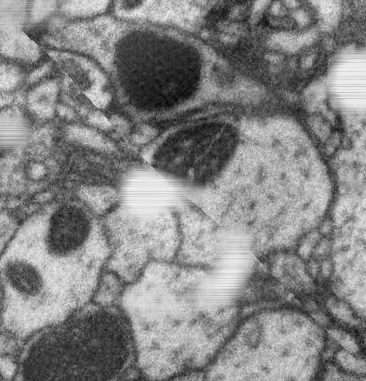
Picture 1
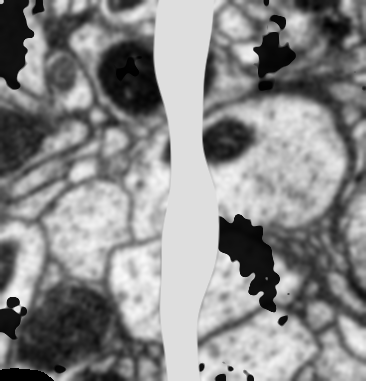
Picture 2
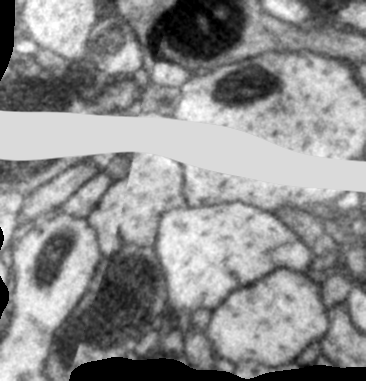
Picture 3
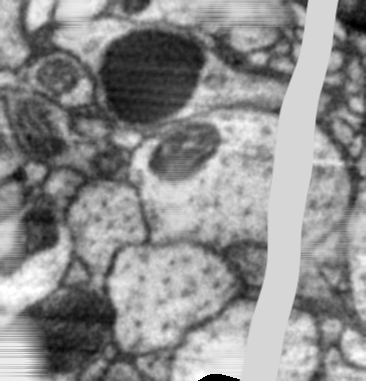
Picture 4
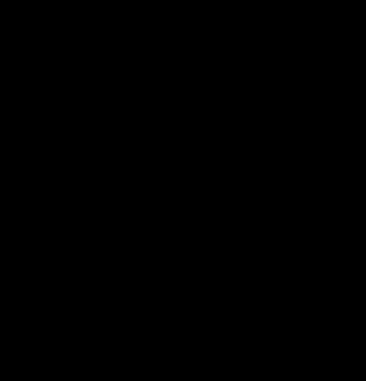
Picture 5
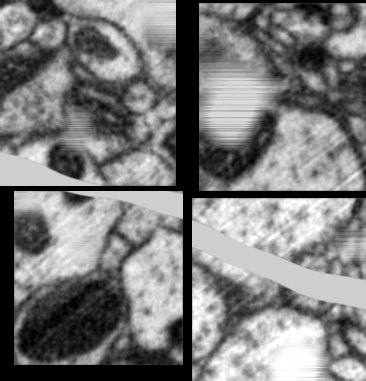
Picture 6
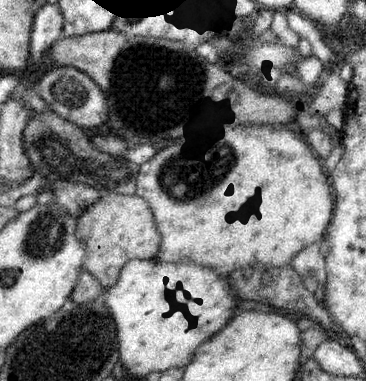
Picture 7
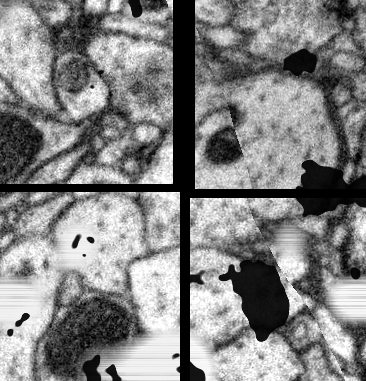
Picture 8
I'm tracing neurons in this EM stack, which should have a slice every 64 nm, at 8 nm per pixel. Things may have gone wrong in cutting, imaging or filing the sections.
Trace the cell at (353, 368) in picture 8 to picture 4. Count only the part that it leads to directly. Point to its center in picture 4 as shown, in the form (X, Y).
(362, 352)

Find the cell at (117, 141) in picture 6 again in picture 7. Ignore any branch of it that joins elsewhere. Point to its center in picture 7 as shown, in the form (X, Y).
(70, 198)

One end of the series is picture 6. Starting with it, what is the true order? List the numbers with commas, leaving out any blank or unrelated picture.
6, 1, 7, 4, 3, 2, 8

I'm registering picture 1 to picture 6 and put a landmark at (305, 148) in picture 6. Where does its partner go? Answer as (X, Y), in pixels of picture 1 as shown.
(268, 159)

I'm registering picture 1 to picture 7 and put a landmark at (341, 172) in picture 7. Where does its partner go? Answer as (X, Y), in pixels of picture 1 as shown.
(340, 152)

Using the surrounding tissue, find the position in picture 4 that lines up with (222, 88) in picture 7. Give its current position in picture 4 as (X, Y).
(214, 74)

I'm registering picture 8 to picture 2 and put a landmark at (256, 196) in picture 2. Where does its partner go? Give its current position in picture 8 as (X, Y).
(245, 217)

